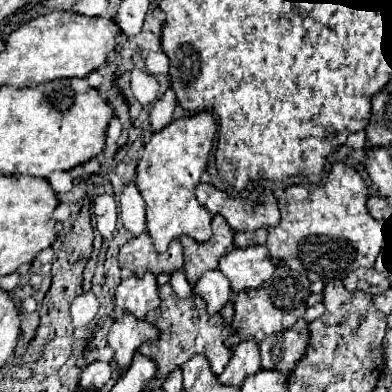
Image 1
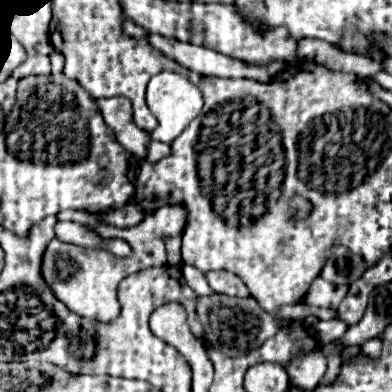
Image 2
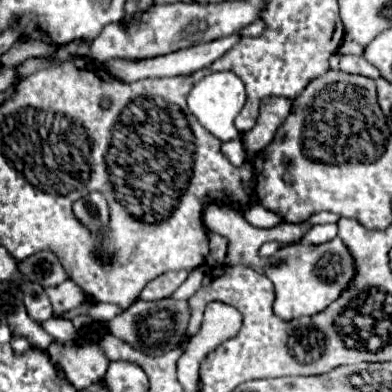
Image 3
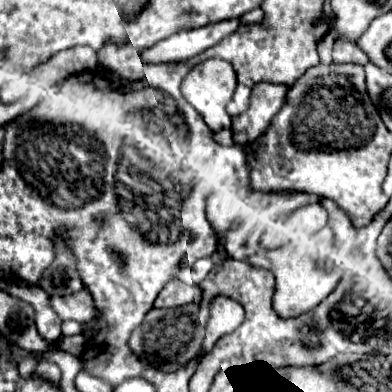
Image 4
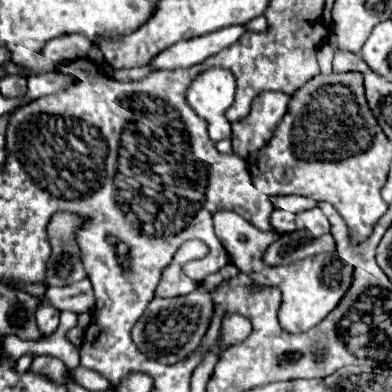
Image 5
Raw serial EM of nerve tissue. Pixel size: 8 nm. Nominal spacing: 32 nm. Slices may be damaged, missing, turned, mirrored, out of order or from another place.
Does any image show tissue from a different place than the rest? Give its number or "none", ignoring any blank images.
1

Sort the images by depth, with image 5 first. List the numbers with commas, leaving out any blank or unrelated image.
5, 4, 2, 3

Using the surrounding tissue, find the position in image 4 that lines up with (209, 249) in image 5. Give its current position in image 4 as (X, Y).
(202, 235)

